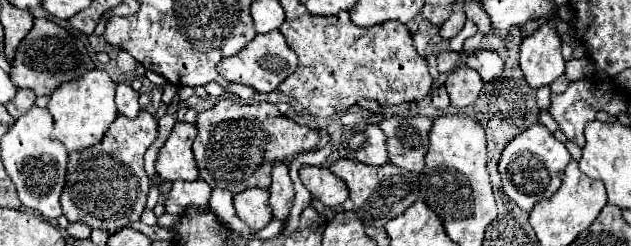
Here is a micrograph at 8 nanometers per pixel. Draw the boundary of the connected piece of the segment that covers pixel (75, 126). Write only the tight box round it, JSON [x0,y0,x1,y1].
[47,68,117,152]

